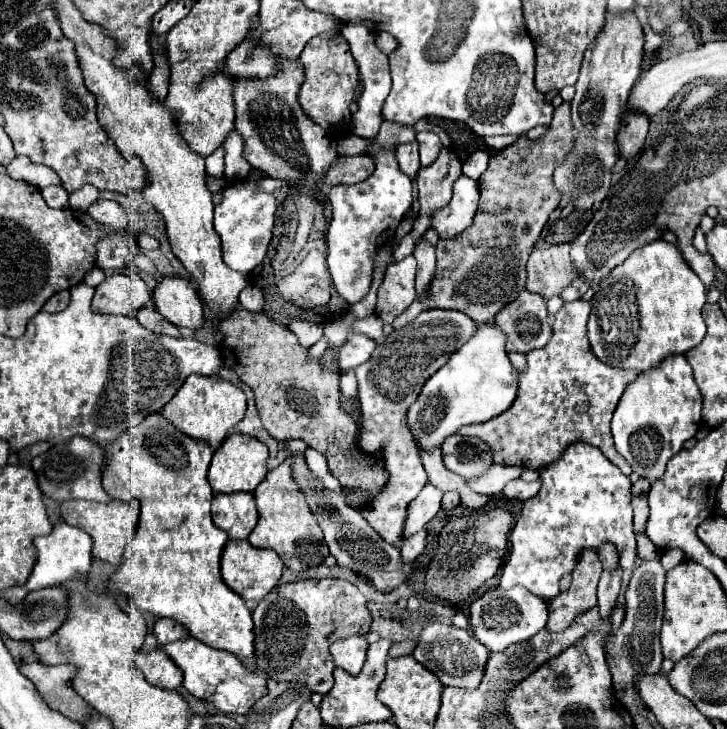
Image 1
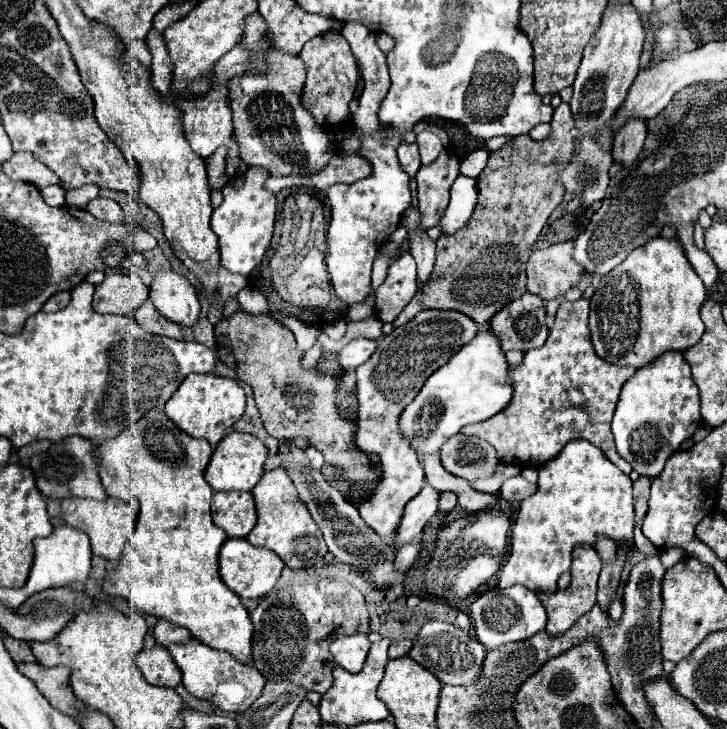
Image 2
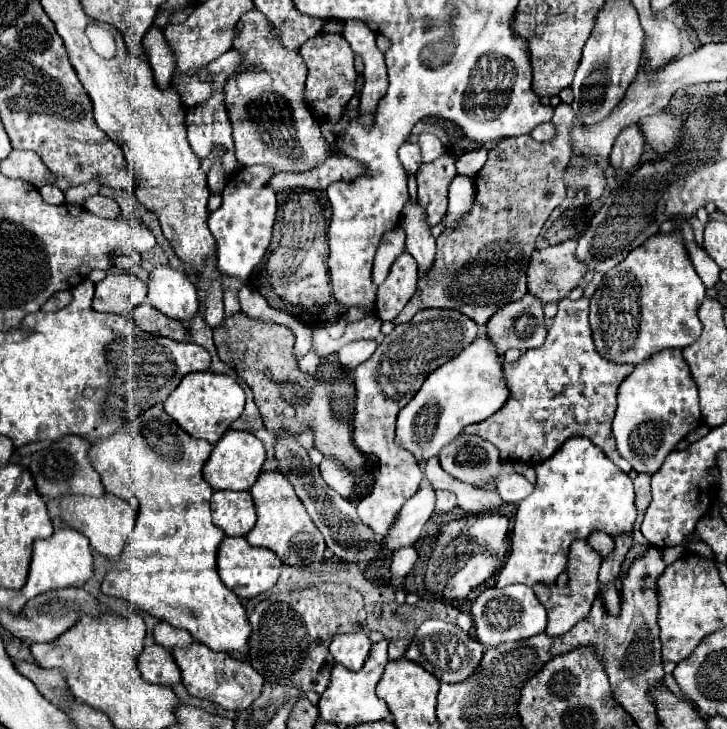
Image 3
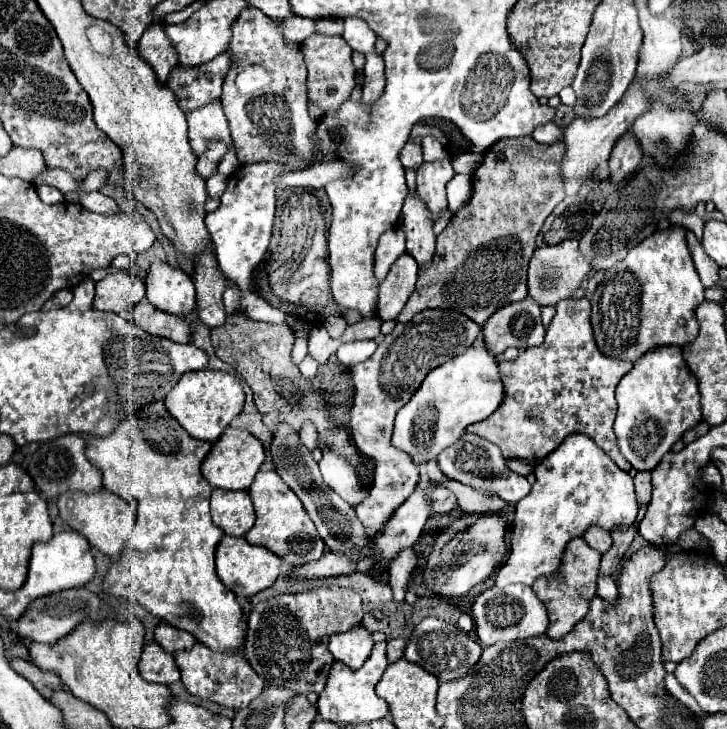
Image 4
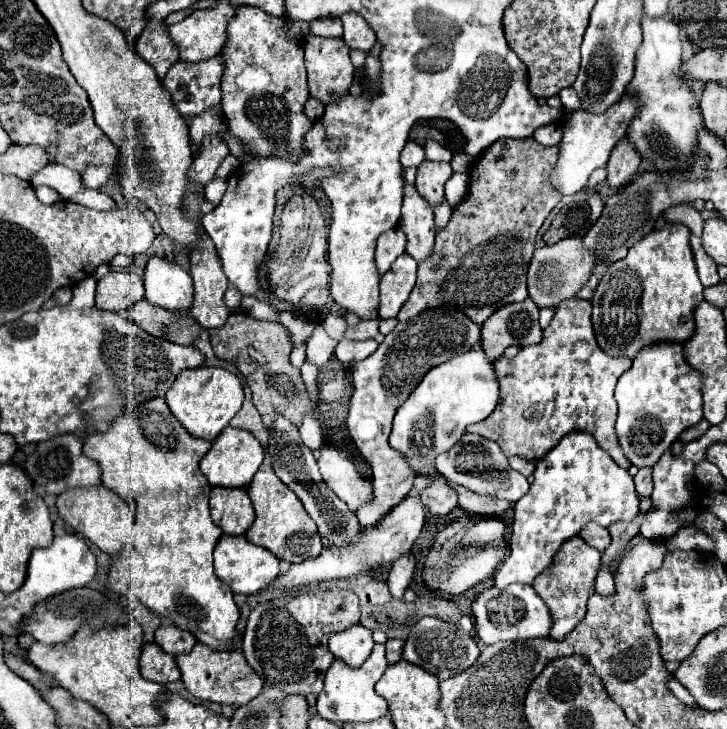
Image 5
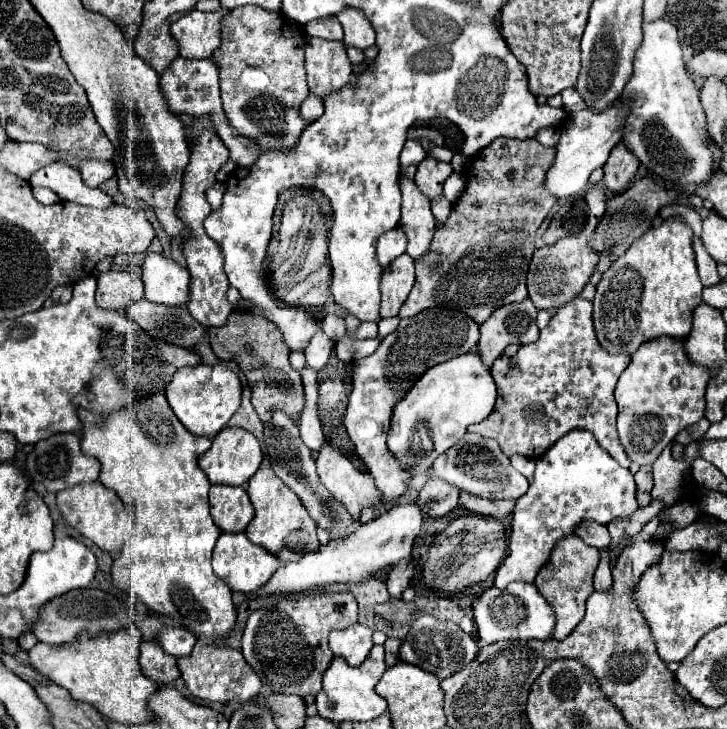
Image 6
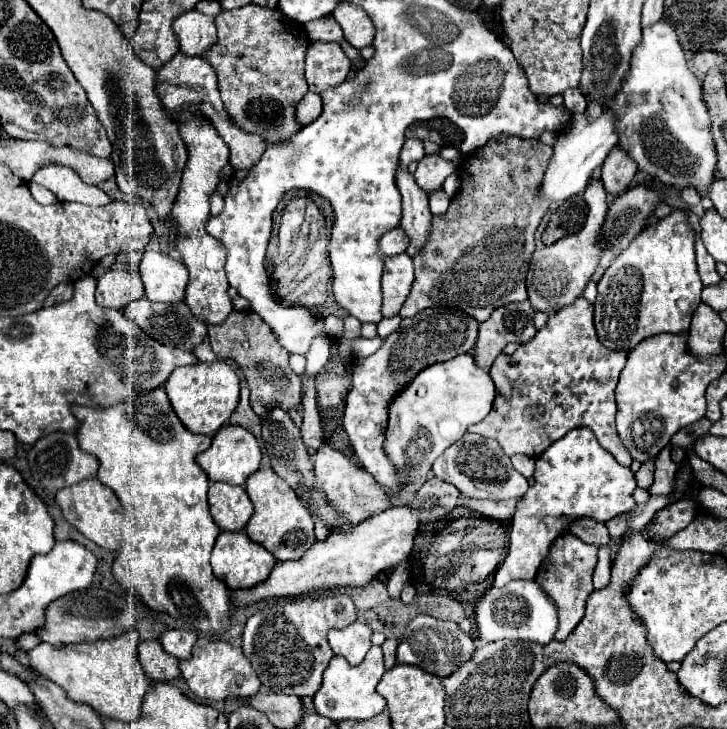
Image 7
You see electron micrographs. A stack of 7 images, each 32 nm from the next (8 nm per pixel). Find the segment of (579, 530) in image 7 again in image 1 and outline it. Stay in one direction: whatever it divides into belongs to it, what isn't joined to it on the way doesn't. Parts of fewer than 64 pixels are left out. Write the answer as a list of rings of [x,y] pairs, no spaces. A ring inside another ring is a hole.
[[[604,544],[604,548],[600,548],[598,556],[600,556],[600,562],[606,568],[616,568],[618,566],[618,552],[610,544]]]

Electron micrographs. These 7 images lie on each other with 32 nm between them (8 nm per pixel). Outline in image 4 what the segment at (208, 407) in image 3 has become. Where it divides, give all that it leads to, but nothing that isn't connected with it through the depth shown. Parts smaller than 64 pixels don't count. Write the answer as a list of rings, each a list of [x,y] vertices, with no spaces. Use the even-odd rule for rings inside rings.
[[[204,368],[200,372],[186,372],[184,376],[180,376],[172,392],[168,392],[164,404],[190,436],[198,440],[216,442],[218,436],[228,428],[232,418],[240,414],[244,406],[244,390],[234,374]]]

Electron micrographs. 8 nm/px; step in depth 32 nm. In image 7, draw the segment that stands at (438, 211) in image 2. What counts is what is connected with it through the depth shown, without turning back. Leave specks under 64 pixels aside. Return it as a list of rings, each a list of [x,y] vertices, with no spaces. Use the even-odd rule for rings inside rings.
[[[432,154],[432,156],[424,156],[418,162],[414,176],[416,176],[418,186],[430,194],[438,190],[444,184],[444,180],[454,172],[456,172],[456,166],[452,162],[446,162],[442,156]]]

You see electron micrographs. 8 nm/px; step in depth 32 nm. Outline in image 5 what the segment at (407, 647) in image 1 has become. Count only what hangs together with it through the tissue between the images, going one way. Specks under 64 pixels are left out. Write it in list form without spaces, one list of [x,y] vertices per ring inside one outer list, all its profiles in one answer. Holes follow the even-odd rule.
[[[386,640],[386,660],[388,664],[396,664],[402,658],[404,640]]]

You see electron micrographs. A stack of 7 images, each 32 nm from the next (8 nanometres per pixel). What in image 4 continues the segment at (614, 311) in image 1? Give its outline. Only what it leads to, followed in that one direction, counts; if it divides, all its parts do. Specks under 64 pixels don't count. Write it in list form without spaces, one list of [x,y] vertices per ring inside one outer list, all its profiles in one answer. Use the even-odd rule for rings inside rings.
[[[686,228],[654,232],[644,238],[628,256],[616,262],[592,296],[592,328],[598,348],[618,360],[638,360],[656,346],[684,346],[698,336],[694,310],[704,302],[704,286],[694,268]]]

